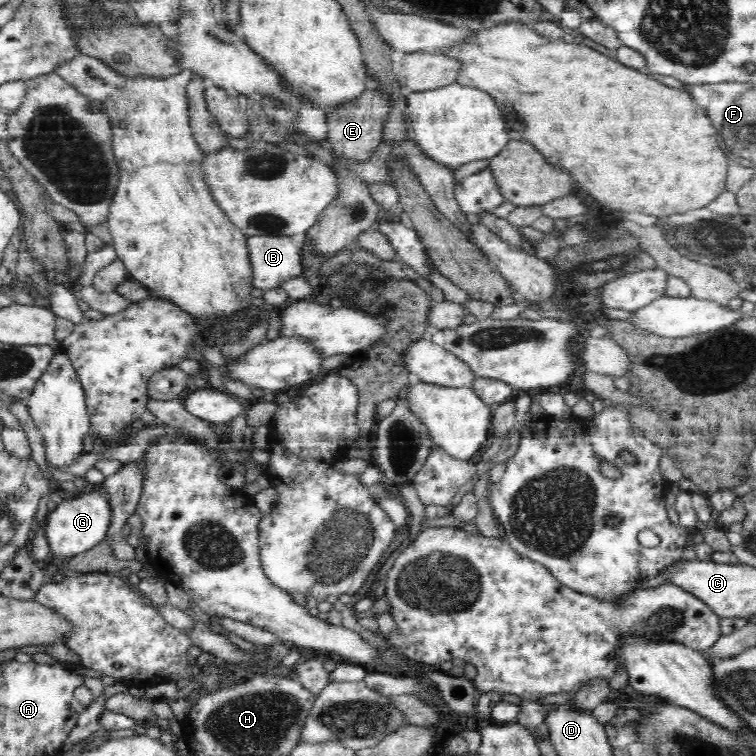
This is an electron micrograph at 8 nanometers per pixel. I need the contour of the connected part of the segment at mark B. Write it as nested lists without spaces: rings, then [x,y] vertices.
[[[262,235],[248,237],[251,258],[254,269],[254,284],[259,292],[281,287],[288,280],[301,277],[304,274],[302,264],[302,246],[296,246],[292,236],[288,235]]]

